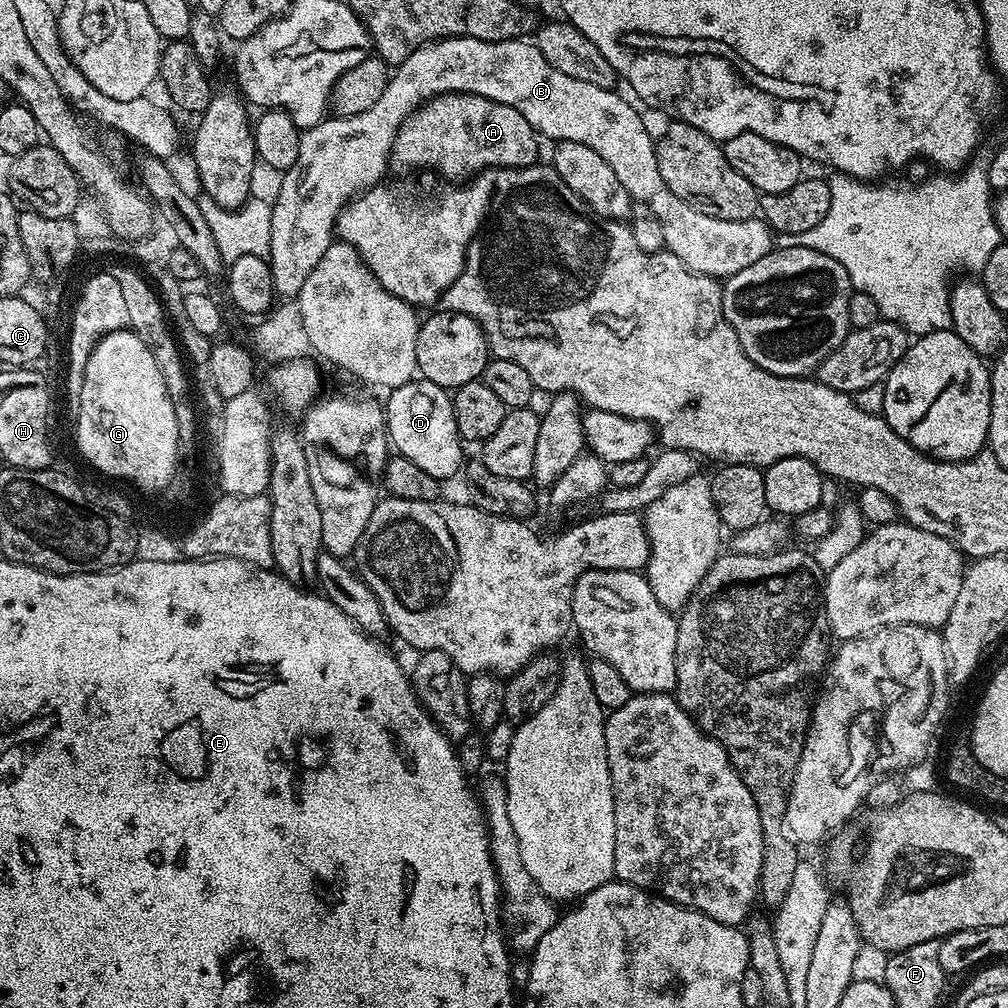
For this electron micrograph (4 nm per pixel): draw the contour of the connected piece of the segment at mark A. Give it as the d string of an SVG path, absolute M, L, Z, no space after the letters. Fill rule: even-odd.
M447 92L444 96L434 96L420 105L416 111L404 119L402 126L398 130L398 134L394 138L394 146L392 147L391 167L395 168L429 168L432 172L437 172L440 176L452 180L448 182L464 182L476 175L478 172L484 171L485 168L525 168L531 164L537 163L540 148L536 145L538 141L538 133L530 126L530 122L526 122L526 118L522 118L522 114L518 114L518 110L514 110L510 106L506 106L502 102L494 102L490 98L482 98L478 94L466 94L465 92Z

